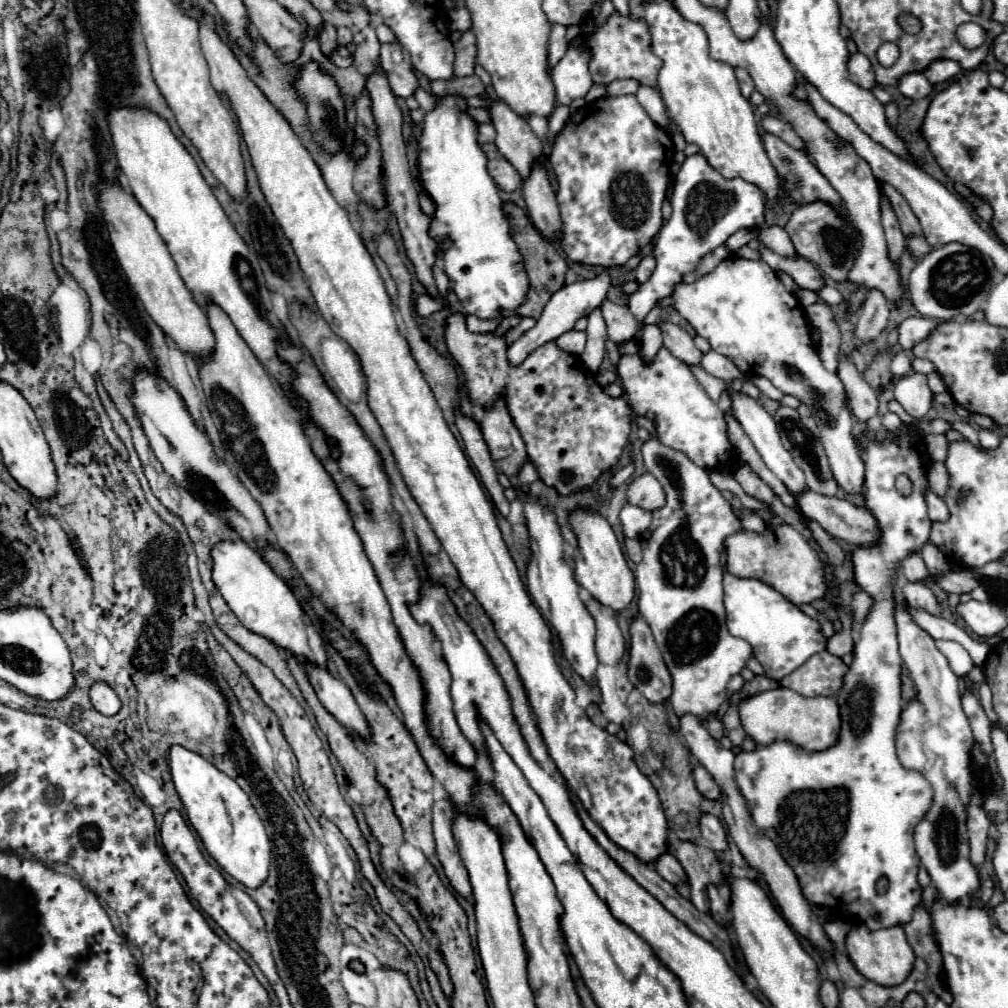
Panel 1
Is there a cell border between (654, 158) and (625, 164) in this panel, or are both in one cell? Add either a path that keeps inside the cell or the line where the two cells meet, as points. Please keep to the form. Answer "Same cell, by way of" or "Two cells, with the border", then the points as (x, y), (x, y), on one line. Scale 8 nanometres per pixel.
Same cell, by way of (641, 154)

